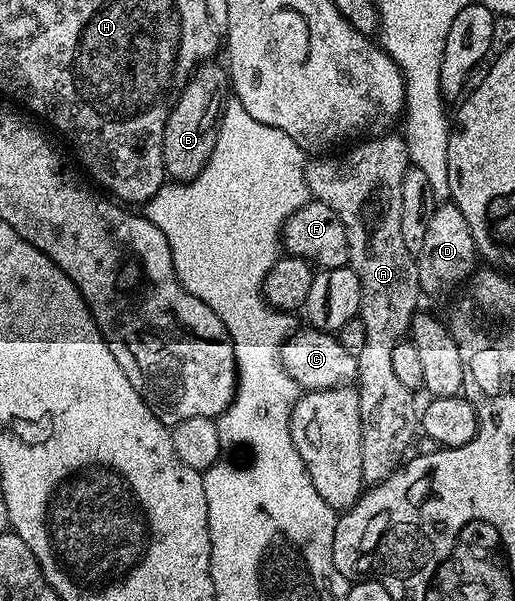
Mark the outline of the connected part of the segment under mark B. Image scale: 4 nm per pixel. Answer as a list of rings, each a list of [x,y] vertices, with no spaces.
[[[202,63],[189,74],[186,85],[178,94],[174,106],[170,109],[168,119],[164,123],[164,135],[162,136],[162,154],[164,155],[164,167],[166,176],[171,182],[185,183],[196,179],[200,171],[208,163],[208,159],[214,150],[216,135],[220,131],[224,97],[218,92],[228,81],[228,73],[225,68],[214,63]]]

